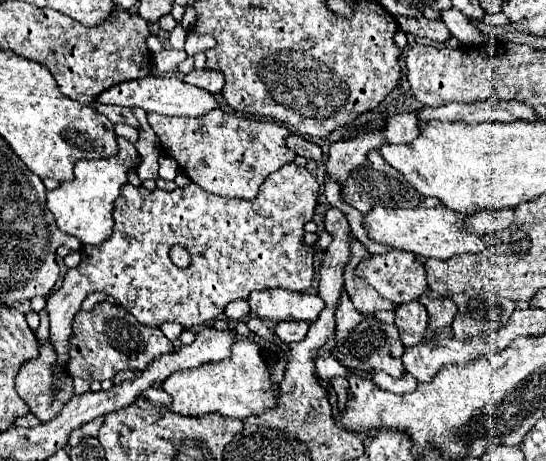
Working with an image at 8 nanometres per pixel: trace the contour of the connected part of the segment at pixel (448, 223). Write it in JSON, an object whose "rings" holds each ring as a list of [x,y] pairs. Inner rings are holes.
{"rings":[[[374,206],[374,210],[370,210],[370,214],[364,214],[362,226],[366,230],[366,234],[370,236],[370,240],[374,240],[376,244],[388,246],[388,248],[400,248],[400,250],[410,250],[418,256],[424,258],[436,258],[436,260],[448,260],[456,254],[476,254],[486,250],[490,244],[494,244],[494,234],[486,234],[486,236],[476,236],[476,234],[466,234],[462,230],[462,222],[464,222],[466,214],[458,214],[452,212],[446,206],[438,206],[438,208],[382,208],[382,206]]]}

